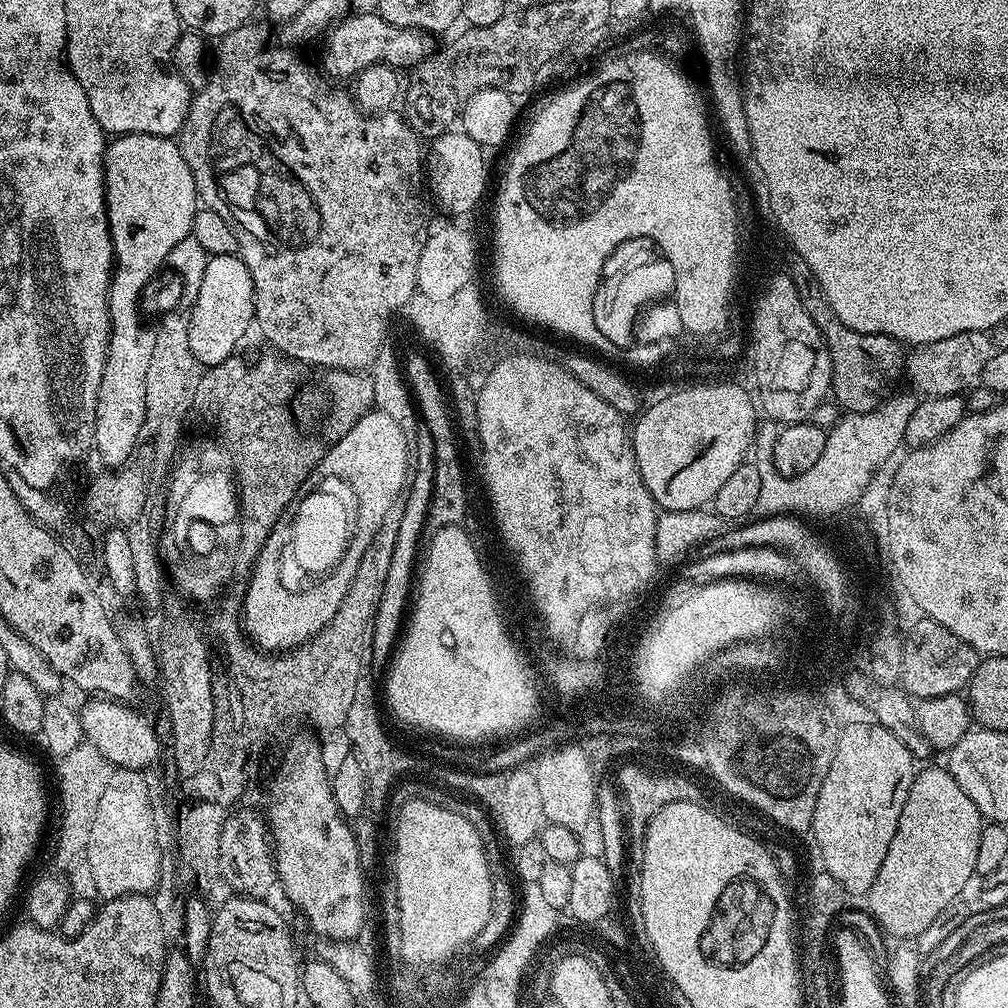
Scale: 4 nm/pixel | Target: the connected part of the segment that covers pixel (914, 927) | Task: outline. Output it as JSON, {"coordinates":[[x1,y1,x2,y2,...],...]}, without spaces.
{"coordinates":[[921,767,917,771,882,870,878,870,874,886,866,893,867,911,881,933,889,932,893,938,914,938,946,906,961,899,960,891,976,876,978,838,984,826,978,806,958,786,947,767]]}

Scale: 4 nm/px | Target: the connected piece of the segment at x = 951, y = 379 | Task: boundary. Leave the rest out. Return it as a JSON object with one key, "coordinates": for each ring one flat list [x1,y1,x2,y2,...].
{"coordinates":[[963,332,954,334,954,338,942,338,942,342,930,342,929,344,917,347,916,352,907,357,906,360,906,380,909,380,917,393,929,396,958,396,967,393,979,381,982,369,986,367,986,362,990,362,994,345,992,337,988,332]]}

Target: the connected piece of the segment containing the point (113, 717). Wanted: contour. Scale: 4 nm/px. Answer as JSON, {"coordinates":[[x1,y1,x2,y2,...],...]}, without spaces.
{"coordinates":[[92,698,88,705,79,709,81,730,86,739,101,751,109,763,116,768,129,768,130,770,144,772,160,756,160,736,156,733,155,723,151,719,141,720,143,711,132,709,127,703,107,698]]}

